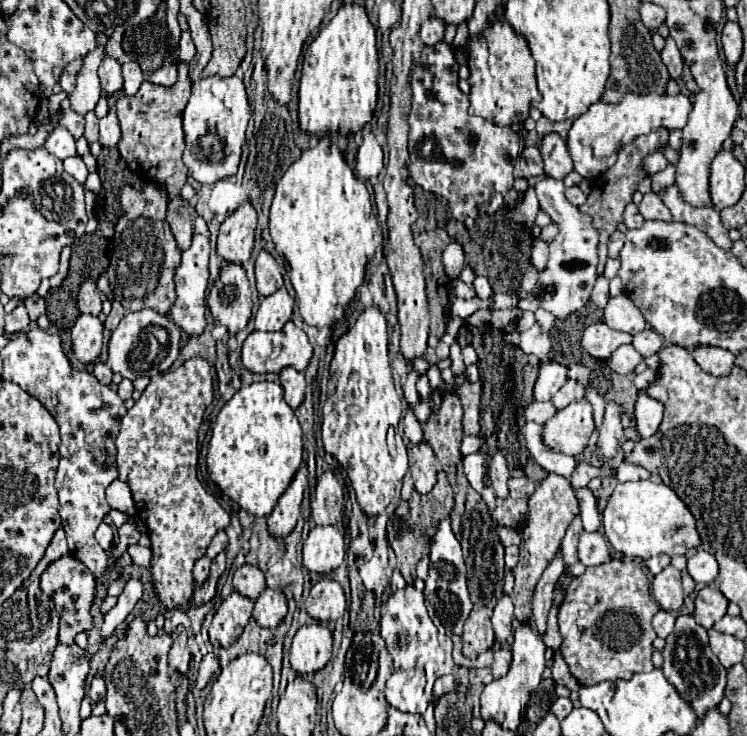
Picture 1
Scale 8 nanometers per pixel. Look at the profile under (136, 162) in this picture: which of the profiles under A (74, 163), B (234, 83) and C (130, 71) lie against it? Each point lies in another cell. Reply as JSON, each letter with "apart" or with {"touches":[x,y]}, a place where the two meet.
{"A":"apart","B":{"touches":[183,131]},"C":{"touches":[136,92]}}

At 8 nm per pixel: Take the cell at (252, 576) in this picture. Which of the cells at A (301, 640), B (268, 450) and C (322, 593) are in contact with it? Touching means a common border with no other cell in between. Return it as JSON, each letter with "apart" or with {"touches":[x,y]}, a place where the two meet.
{"A":"apart","B":"apart","C":"apart"}

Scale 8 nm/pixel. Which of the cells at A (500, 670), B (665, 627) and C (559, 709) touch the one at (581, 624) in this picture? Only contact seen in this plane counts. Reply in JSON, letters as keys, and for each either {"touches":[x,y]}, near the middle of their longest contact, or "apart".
{"A":"apart","B":{"touches":[652,624]},"C":"apart"}

